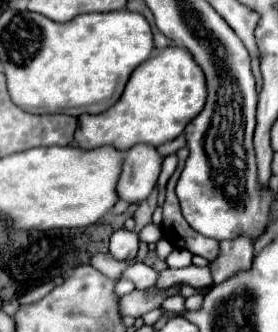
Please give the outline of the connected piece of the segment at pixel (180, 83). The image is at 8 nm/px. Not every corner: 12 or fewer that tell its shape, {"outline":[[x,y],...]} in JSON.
{"outline":[[169,46],[101,114],[81,114],[83,150],[161,146],[203,110],[205,76]]}

